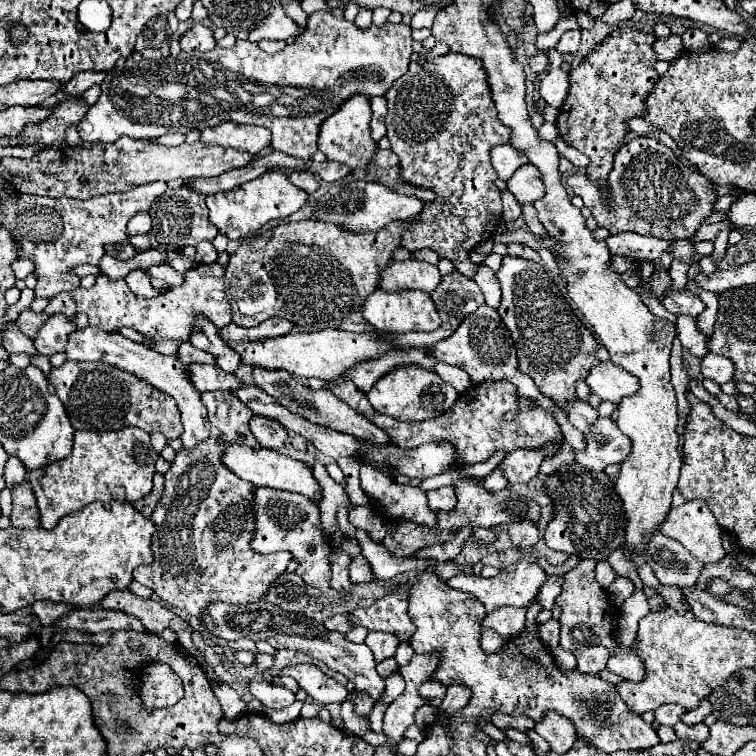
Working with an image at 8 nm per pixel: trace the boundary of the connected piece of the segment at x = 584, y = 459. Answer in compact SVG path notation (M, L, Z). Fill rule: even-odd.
M598 419L586 435L586 451L576 453L576 463L588 471L604 471L608 465L622 463L632 451L630 439L620 433L612 419Z

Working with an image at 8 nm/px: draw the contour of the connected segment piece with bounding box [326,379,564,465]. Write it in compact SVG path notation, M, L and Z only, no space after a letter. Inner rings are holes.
M350 379L328 383L326 389L332 391L338 399L344 399L344 403L348 403L350 407L356 407L360 415L368 415L368 419L372 419L372 423L376 423L382 431L388 431L392 439L390 445L396 445L400 449L416 449L424 443L446 441L454 445L456 461L460 465L474 465L474 463L488 461L500 449L504 453L510 453L514 449L540 449L540 447L546 447L548 443L560 443L564 437L554 413L544 407L532 407L528 411L520 411L516 419L506 421L504 413L516 411L516 395L518 395L516 385L506 381L484 381L478 385L472 385L466 393L460 395L452 411L446 411L446 415L440 415L436 419L418 421L418 423L416 421L402 423L388 417L382 419L378 411L372 411L372 405L368 403L366 393L360 391Z

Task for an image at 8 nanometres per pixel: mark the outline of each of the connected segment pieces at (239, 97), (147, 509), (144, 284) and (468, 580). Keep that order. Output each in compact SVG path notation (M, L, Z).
M316 11L308 17L304 33L282 51L270 55L264 53L252 41L236 41L234 47L216 47L206 53L186 53L178 57L166 57L162 61L134 61L126 59L122 69L112 69L100 83L102 95L90 107L86 117L78 123L78 135L84 141L112 143L122 135L134 139L158 139L166 133L190 133L190 129L206 129L224 121L260 125L272 131L272 147L292 157L312 159L316 147L316 137L320 123L332 115L338 105L356 95L364 93L368 97L384 95L388 87L408 71L412 55L412 29L404 23L384 23L382 27L370 25L368 29L358 29L344 17L334 17L328 11Z
M156 473L154 475L154 487L152 487L152 491L144 499L140 499L140 501L134 503L136 509L140 509L142 513L148 513L150 515L154 511L158 499L160 499L160 495L162 495L162 483L164 483L164 475L162 473Z
M134 269L134 271L130 271L128 277L126 277L126 283L128 283L130 291L136 293L138 297L152 299L152 297L156 297L156 293L158 293L158 291L150 285L150 277L146 275L144 269Z
M516 561L504 569L500 569L500 573L496 577L482 577L482 575L466 575L466 573L460 573L452 579L448 579L446 583L454 589L460 589L460 591L466 591L474 597L478 597L484 605L486 605L486 611L492 611L496 607L502 607L502 605L512 605L512 607L526 607L536 595L538 595L538 589L540 585L544 583L546 579L546 571L538 565L538 563L530 563L530 561Z

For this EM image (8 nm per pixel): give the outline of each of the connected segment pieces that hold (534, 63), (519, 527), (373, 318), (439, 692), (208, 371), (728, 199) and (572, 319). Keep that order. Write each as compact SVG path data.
M536 53L532 59L530 59L530 69L534 71L534 73L542 73L542 71L546 71L546 67L548 67L548 57L546 57L546 53Z
M532 521L514 523L508 527L508 535L516 547L532 547L538 543L538 527Z
M376 289L372 295L368 295L364 307L362 307L364 321L372 325L376 331L386 333L408 333L408 331L434 331L440 325L438 311L424 291L380 291Z
M435 680L427 681L418 687L418 693L423 698L439 698L442 700L445 697L446 691L446 686Z
M190 365L188 373L190 373L190 379L192 379L194 387L200 393L204 393L204 391L216 391L216 389L236 391L240 387L246 387L236 375L224 373L216 365Z
M738 191L736 195L734 193L728 193L728 195L722 195L722 197L718 197L718 201L716 201L716 211L728 211L728 207L732 207L732 203L736 201L736 199L740 199L744 195L744 191Z
M506 255L496 277L502 287L502 303L498 313L514 339L520 373L530 375L540 393L564 411L564 407L576 399L576 383L584 381L588 371L600 363L596 357L600 347L596 337L578 319L566 297L540 263Z

